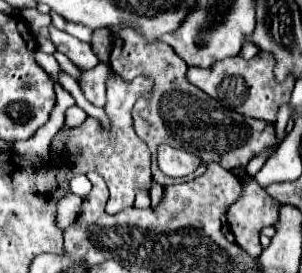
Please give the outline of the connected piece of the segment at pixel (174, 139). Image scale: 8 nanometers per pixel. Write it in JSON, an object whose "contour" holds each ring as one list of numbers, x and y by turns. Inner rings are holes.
{"contour":[[126,27,114,33,112,53,110,53,112,71,116,71,122,79,130,81,134,77,148,77,154,81,152,97,138,99,132,111,134,129,138,137,150,147,152,159,156,159,156,149,162,143,172,147,182,147,190,153,196,153,202,159,202,167,198,167,190,179,200,177,206,171,206,163,216,161,224,169,244,167,252,157,260,155,278,145,276,129,272,123,244,117,228,107,222,107,218,101,208,97,204,91,186,83,186,61,180,59,174,49,162,41,148,41,138,35,132,27],[176,77,180,79,176,87]]}

